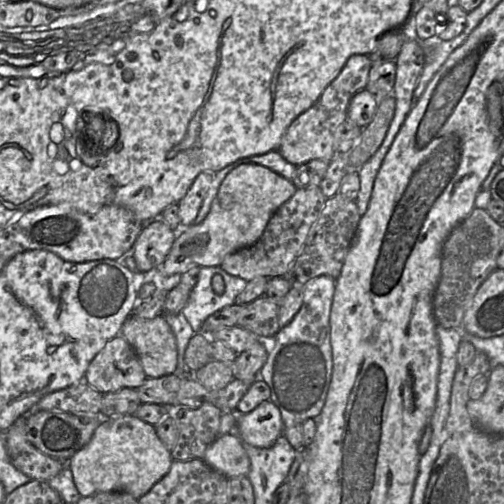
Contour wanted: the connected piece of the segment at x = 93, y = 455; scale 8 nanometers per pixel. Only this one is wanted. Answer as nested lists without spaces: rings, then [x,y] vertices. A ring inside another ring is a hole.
[[[134,415],[102,418],[89,443],[67,461],[81,497],[122,491],[137,500],[169,472],[172,462],[171,451],[158,437],[155,426]]]

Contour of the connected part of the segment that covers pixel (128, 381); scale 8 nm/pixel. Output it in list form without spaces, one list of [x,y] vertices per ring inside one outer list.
[[[120,334],[95,355],[84,375],[84,381],[101,394],[138,388],[146,379],[136,352]]]

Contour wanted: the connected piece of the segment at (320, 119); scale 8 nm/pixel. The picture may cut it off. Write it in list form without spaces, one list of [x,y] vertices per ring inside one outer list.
[[[351,55],[338,76],[313,104],[287,126],[277,149],[287,162],[299,166],[315,159],[330,161],[334,157],[334,134],[347,119],[347,109],[351,98],[358,91],[365,89],[371,65],[372,62],[368,55]]]

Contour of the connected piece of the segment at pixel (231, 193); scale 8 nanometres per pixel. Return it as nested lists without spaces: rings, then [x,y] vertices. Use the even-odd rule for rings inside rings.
[[[242,164],[222,181],[206,218],[199,224],[181,228],[160,268],[164,286],[194,266],[220,266],[223,259],[257,242],[273,213],[296,191],[292,181],[259,164]]]

